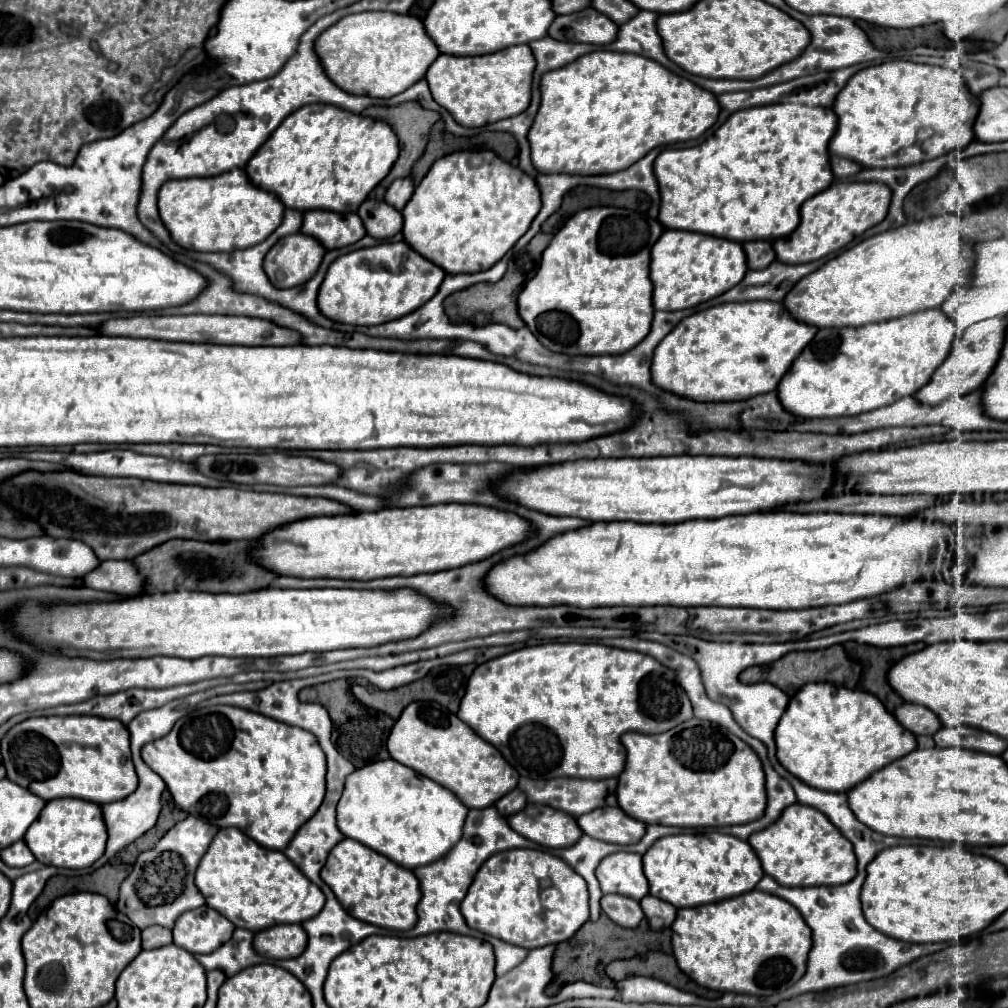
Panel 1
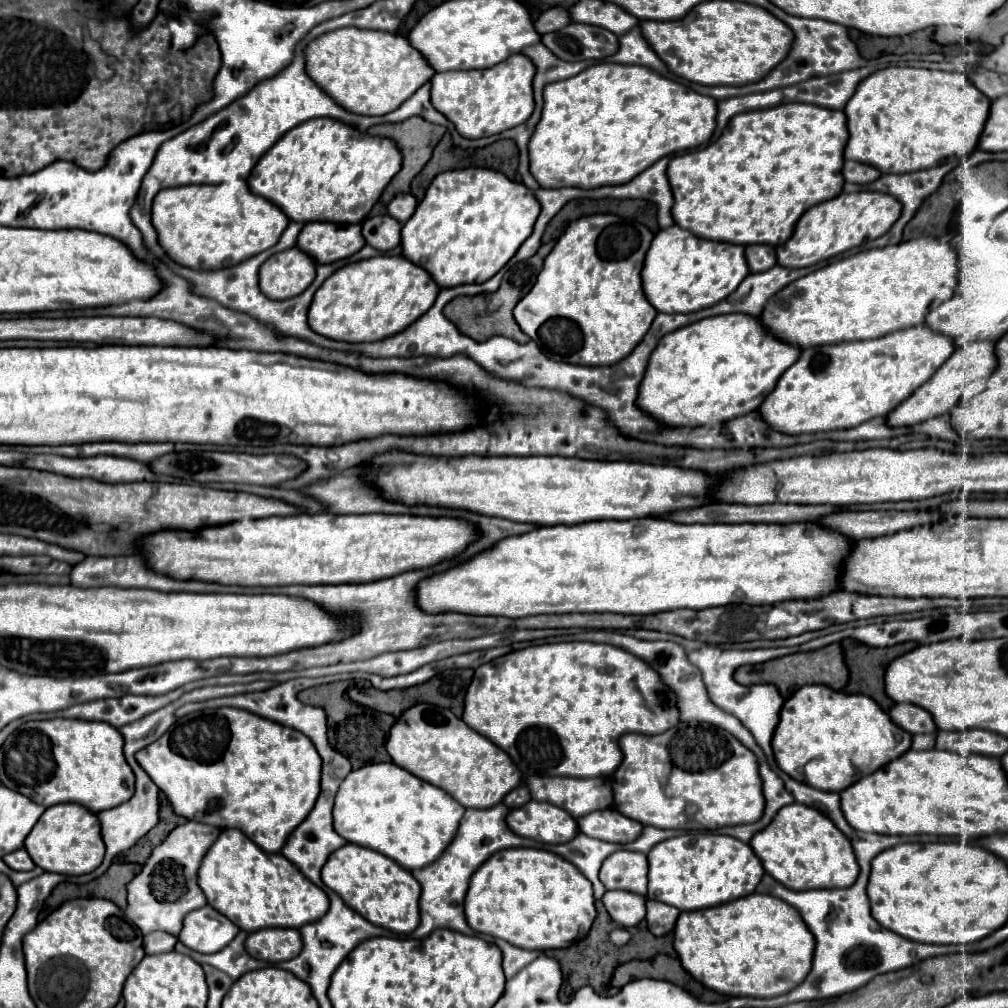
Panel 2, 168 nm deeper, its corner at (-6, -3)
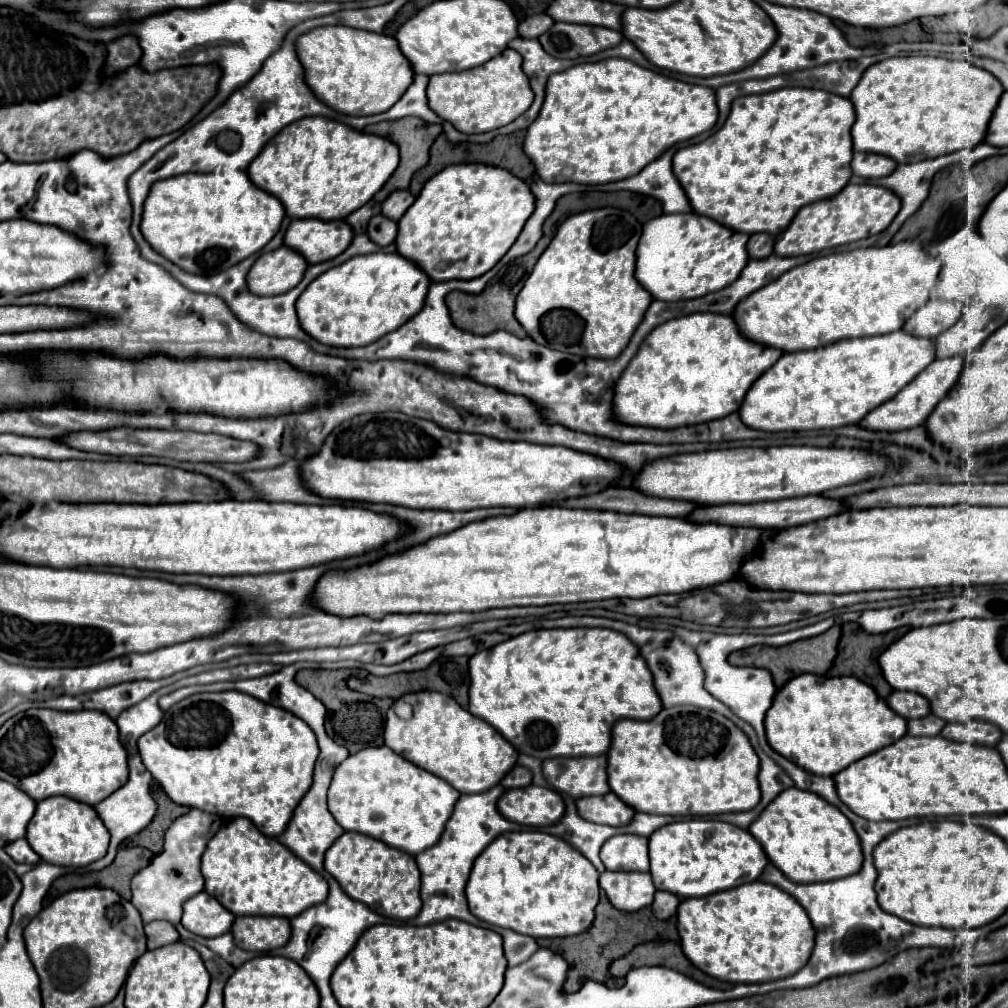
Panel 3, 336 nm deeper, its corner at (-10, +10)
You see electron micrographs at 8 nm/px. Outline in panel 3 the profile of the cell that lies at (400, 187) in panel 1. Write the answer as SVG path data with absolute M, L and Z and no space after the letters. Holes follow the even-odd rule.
M401 189L401 191L393 191L385 201L383 201L383 215L387 215L393 221L399 221L403 217L403 213L413 205L415 197L411 191Z

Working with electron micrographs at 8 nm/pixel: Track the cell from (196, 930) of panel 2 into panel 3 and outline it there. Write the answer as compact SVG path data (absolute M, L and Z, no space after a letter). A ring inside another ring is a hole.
M201 891L185 901L181 923L195 935L219 937L233 927L235 915L231 915L215 897Z

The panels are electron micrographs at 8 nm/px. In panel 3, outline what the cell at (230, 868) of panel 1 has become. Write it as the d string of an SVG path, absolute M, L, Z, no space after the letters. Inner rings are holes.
M235 817L207 843L201 857L205 891L215 895L233 915L279 915L297 917L307 907L327 899L327 881L293 855L275 837L263 835L249 819Z

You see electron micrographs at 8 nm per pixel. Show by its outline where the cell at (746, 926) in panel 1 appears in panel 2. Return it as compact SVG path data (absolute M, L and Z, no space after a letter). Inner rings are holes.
M749 894L739 900L695 910L681 912L675 924L675 950L683 968L703 986L717 990L727 996L755 996L755 998L771 998L791 992L811 970L815 938L809 932L807 924L801 920L799 912L793 906L787 906L783 900L773 898L769 894Z

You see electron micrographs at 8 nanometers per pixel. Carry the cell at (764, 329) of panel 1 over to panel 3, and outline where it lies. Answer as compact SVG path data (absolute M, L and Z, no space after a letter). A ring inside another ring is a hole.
M691 313L685 317L671 319L647 335L643 347L639 347L639 355L629 363L627 371L623 371L621 379L617 381L615 415L619 415L623 423L635 423L643 427L663 427L663 429L697 425L727 417L729 413L739 411L749 387L769 367L773 367L773 363L781 355L783 355L781 349L755 343L743 337L731 315Z

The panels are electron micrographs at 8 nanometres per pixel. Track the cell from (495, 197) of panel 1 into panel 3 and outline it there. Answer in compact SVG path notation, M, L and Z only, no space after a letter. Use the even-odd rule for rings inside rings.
M461 163L449 165L427 181L415 203L405 211L399 221L397 253L413 259L423 271L429 273L433 281L451 279L473 279L487 273L515 243L521 229L535 209L535 195L529 185L511 175L507 169L491 167L483 163Z

